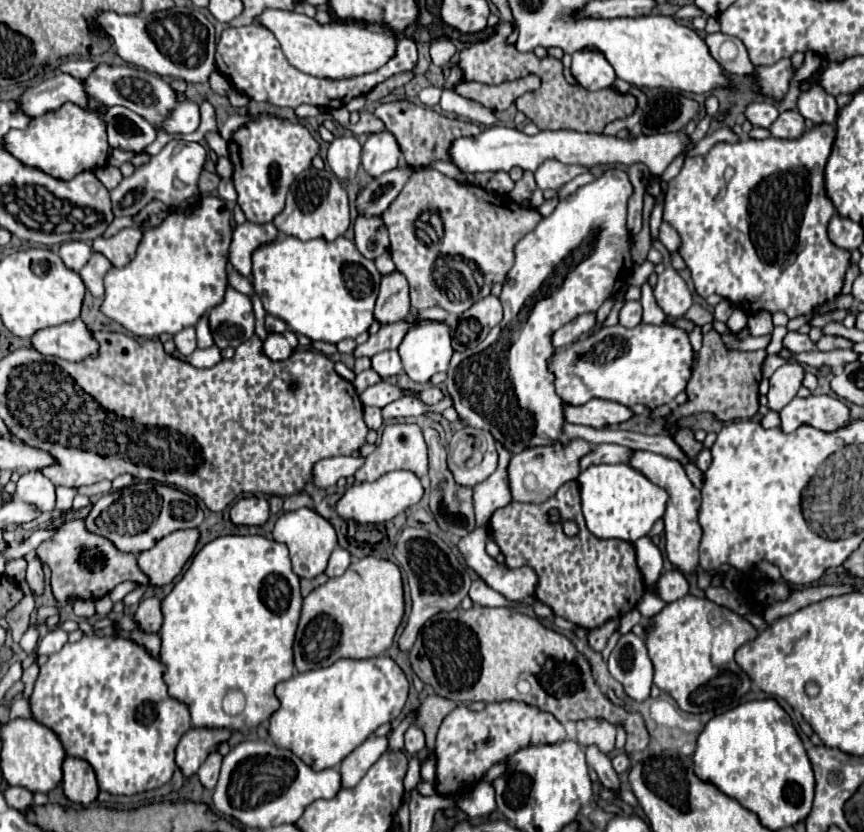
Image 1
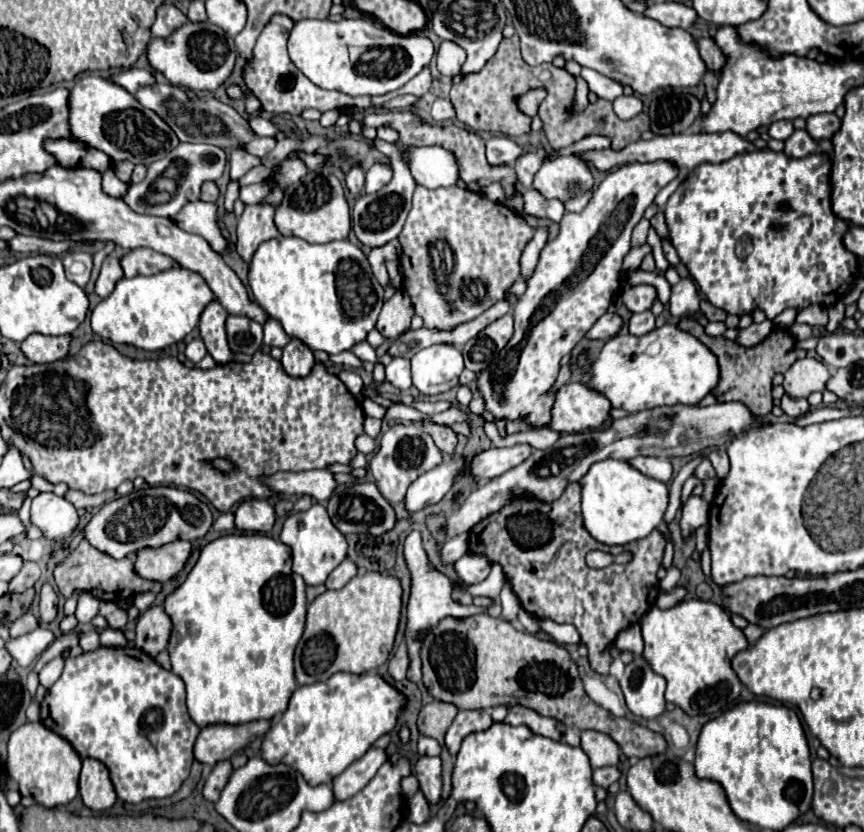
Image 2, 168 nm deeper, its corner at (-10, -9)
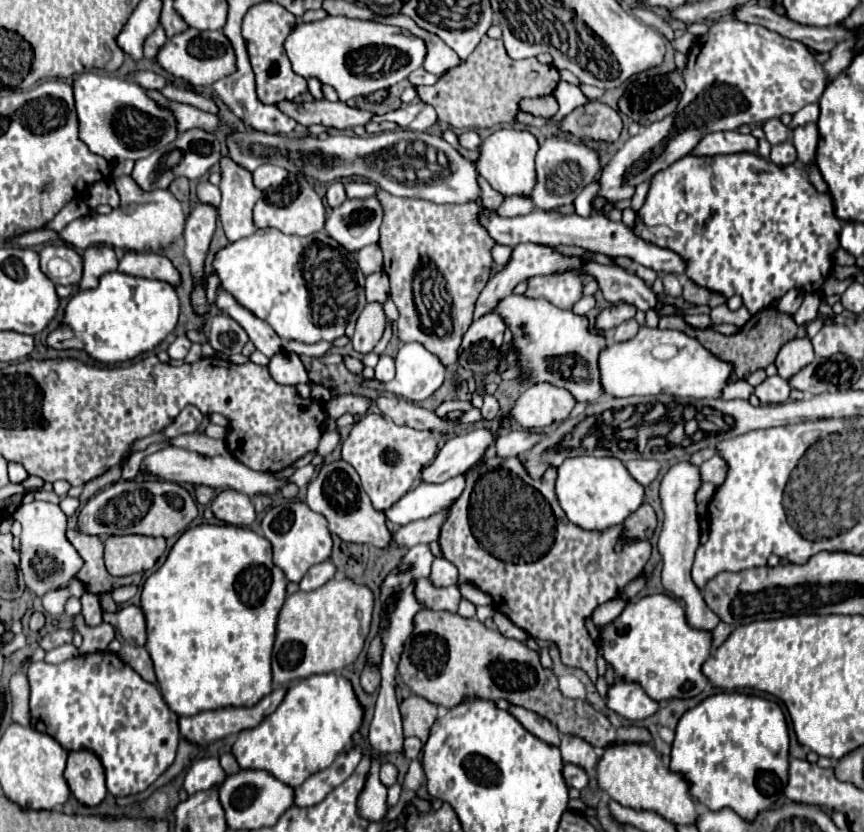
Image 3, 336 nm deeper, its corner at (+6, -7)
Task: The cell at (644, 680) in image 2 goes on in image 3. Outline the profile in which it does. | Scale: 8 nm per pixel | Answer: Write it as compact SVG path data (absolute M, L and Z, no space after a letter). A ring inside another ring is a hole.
M616 679L616 683L608 689L608 707L630 721L652 717L658 711L658 703L650 699L640 685L620 679Z

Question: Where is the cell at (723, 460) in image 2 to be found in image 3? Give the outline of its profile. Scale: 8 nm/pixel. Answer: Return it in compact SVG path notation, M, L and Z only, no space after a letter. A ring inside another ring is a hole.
M716 455L716 457L708 459L706 463L702 463L700 469L702 469L702 481L710 481L714 485L722 485L724 479L726 479L728 465L720 455Z

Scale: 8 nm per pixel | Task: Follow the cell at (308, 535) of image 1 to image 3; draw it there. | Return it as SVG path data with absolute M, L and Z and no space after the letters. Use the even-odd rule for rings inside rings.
M286 501L280 505L272 505L262 519L262 533L272 543L274 563L284 571L286 579L294 583L298 583L312 565L326 561L332 551L332 537L326 517L314 513L302 501Z

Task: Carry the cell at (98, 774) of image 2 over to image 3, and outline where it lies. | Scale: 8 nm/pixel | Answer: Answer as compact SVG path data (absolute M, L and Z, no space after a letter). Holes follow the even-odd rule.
M88 749L70 751L64 777L70 785L70 791L84 805L94 807L106 797L102 761Z

